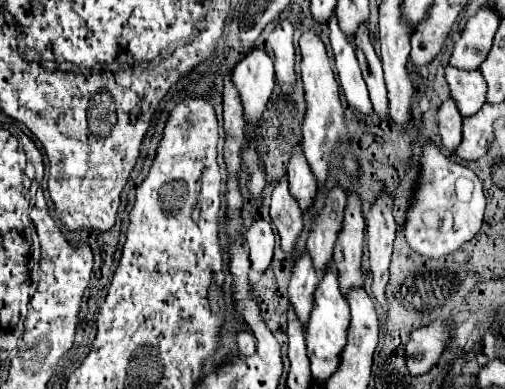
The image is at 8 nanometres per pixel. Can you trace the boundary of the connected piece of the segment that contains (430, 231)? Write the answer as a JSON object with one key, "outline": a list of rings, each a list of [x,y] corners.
{"outline":[[[427,146],[423,152],[423,178],[419,192],[407,212],[405,236],[409,246],[425,258],[441,258],[469,242],[483,224],[486,197],[482,182],[473,170],[459,170],[459,164],[449,160],[439,148]]]}

